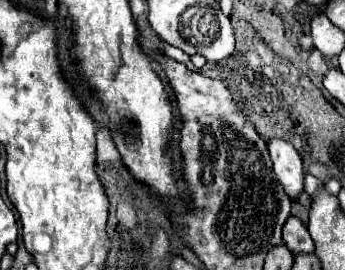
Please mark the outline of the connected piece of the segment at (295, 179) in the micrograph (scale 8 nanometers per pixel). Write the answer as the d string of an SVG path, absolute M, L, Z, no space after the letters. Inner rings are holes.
M271 138L269 154L271 154L273 170L279 182L283 184L285 192L289 194L289 198L297 198L297 194L303 192L303 166L299 152L293 148L293 144L281 138Z

